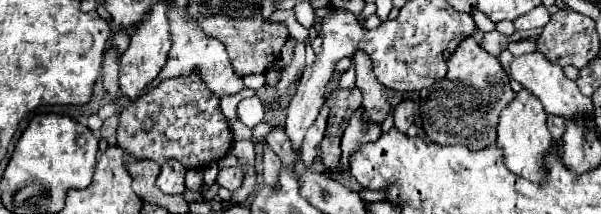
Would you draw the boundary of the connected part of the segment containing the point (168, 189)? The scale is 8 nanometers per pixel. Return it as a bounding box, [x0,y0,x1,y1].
[156,161,186,195]

